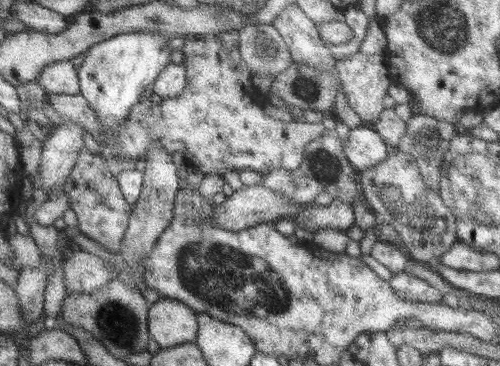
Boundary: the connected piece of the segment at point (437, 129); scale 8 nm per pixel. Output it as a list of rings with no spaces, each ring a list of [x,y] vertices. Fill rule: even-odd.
[[[420,113],[407,120],[406,131],[396,149],[412,154],[418,161],[422,177],[433,183],[430,187],[438,191],[440,163],[459,132],[458,127],[448,121]]]

